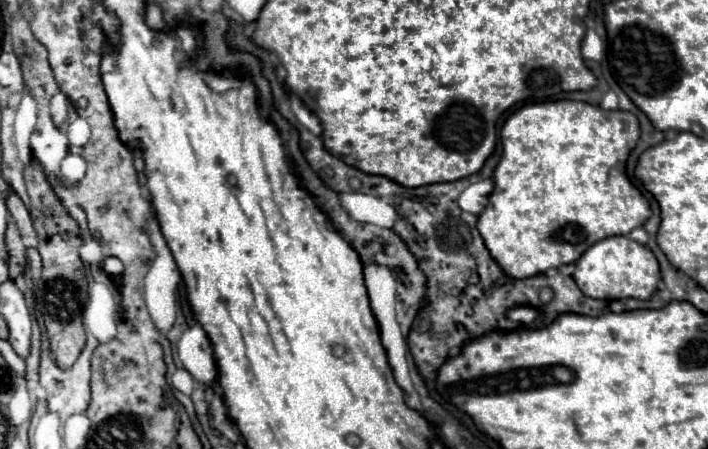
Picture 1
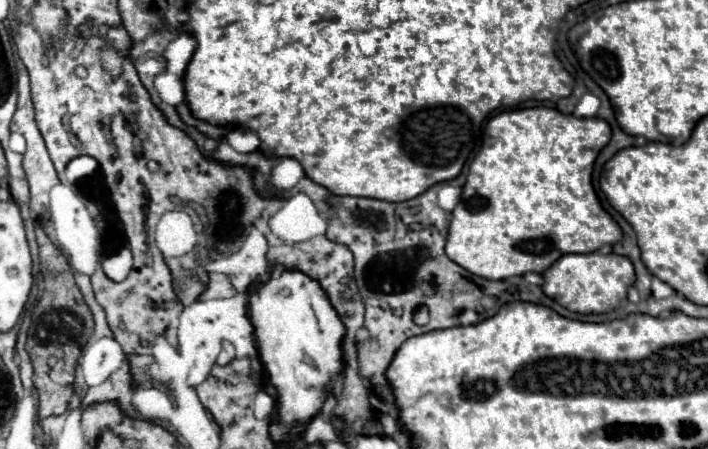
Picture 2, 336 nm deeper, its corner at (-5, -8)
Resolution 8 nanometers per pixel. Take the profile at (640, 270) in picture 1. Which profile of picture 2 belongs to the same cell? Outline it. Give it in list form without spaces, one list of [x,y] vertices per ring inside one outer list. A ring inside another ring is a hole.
[[[616,253],[566,255],[560,257],[548,271],[544,271],[542,291],[570,311],[606,313],[616,309],[622,301],[628,299],[628,287],[632,287],[634,281],[636,281],[634,265],[624,255],[616,255]]]

